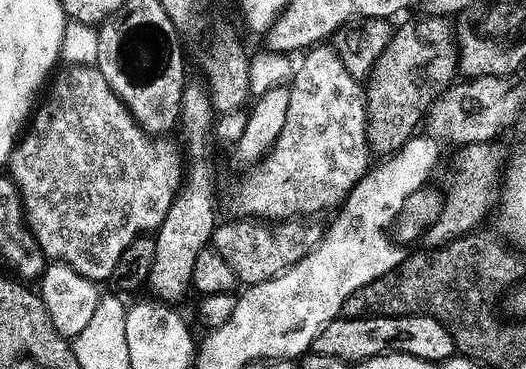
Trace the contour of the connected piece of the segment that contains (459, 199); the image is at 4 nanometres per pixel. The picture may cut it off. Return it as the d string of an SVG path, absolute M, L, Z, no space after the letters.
M499 143L466 144L455 149L456 157L452 160L452 169L448 172L448 189L443 189L444 205L441 213L422 236L423 243L430 248L449 244L465 236L467 232L479 229L480 224L492 207L497 207L498 193L502 188L502 165L506 155L499 148Z

